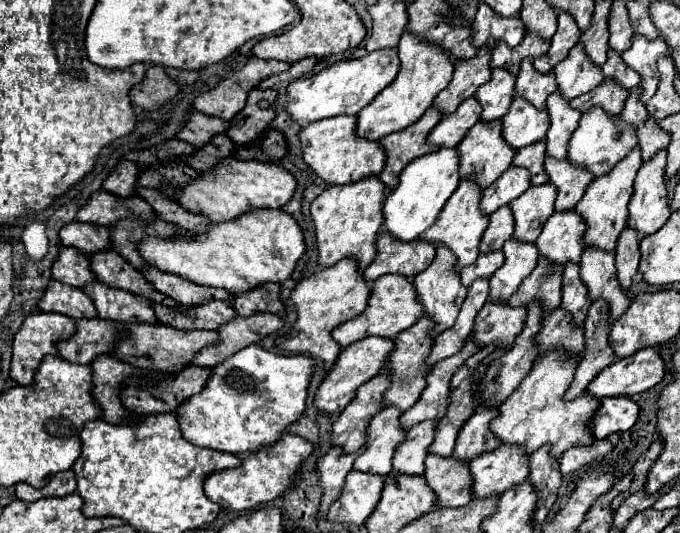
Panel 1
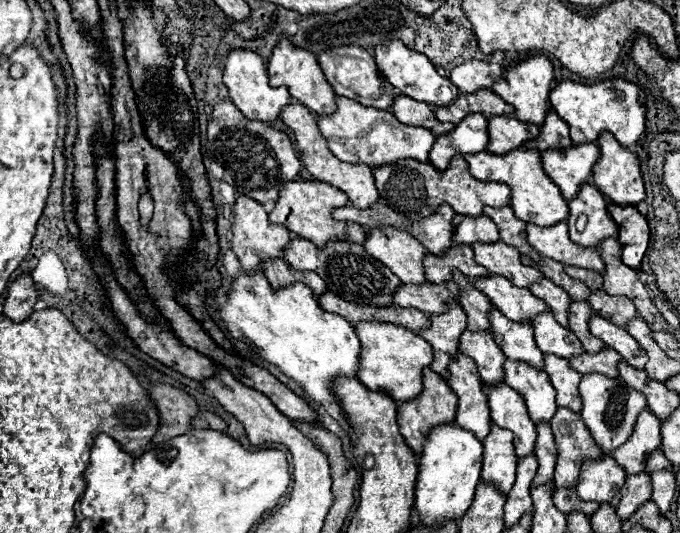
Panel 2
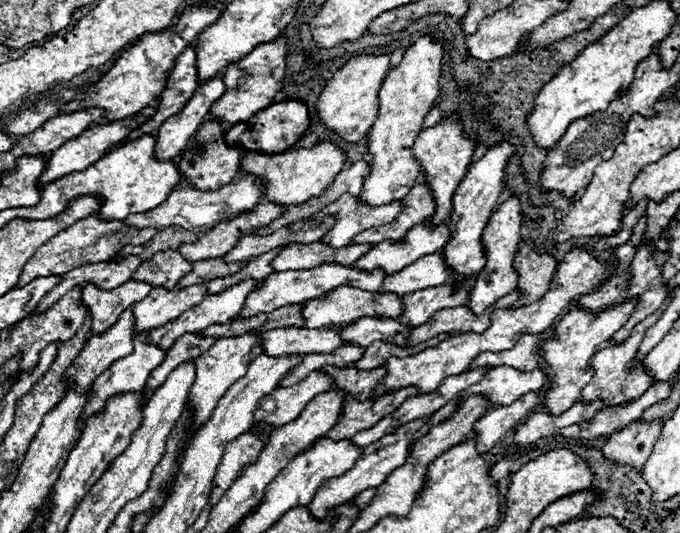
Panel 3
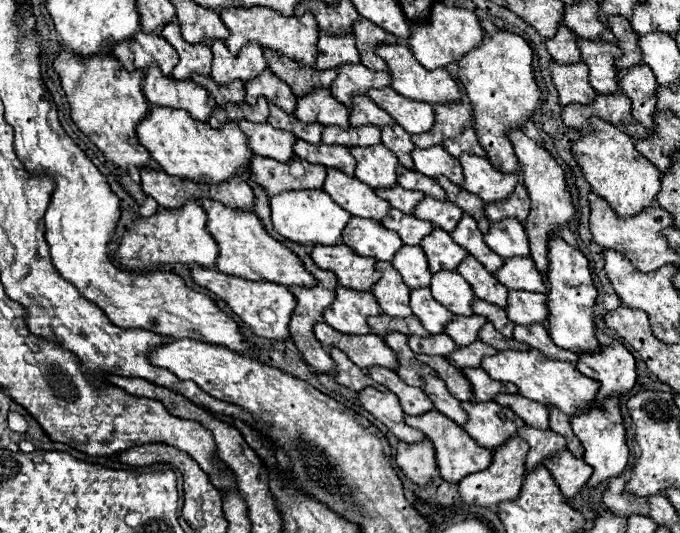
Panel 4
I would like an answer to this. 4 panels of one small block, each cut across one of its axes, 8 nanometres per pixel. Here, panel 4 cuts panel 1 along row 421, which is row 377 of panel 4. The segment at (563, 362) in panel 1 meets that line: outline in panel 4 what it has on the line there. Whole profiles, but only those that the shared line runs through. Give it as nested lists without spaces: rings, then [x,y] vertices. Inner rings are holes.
[[[504,350],[504,352],[498,352],[492,358],[484,358],[482,368],[494,380],[516,384],[524,398],[530,398],[530,400],[536,400],[536,402],[542,402],[542,404],[552,404],[552,406],[560,408],[564,414],[568,414],[568,416],[586,414],[588,406],[594,402],[596,392],[600,388],[600,382],[580,374],[574,364],[548,360],[538,350],[530,350],[530,352]]]

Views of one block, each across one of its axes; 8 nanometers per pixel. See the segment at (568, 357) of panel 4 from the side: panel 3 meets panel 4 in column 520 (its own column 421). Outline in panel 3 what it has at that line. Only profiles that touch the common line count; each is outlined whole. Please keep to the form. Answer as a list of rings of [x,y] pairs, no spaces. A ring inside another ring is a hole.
[[[514,290],[506,298],[500,298],[494,306],[490,306],[482,314],[472,314],[466,306],[456,306],[454,310],[440,310],[438,314],[434,314],[434,318],[430,318],[430,322],[426,322],[426,326],[418,326],[418,330],[410,332],[410,336],[406,338],[406,346],[416,346],[428,338],[434,338],[438,334],[450,334],[450,332],[480,334],[486,328],[490,328],[490,314],[498,308],[512,306],[516,298],[518,298],[518,290]]]

